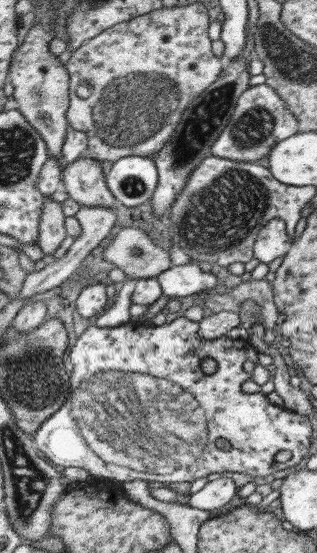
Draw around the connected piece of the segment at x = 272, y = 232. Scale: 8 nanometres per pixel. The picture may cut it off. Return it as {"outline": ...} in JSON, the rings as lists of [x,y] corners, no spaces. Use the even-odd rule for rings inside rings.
{"outline":[[[268,220],[254,239],[253,258],[267,265],[289,249],[291,239],[286,236],[285,224],[282,220]]]}

